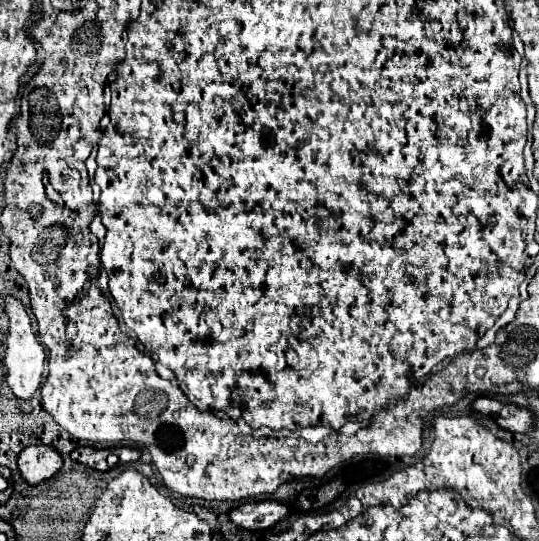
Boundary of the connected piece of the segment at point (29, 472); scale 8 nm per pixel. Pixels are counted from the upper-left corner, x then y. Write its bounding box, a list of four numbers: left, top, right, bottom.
[19,446,63,484]

